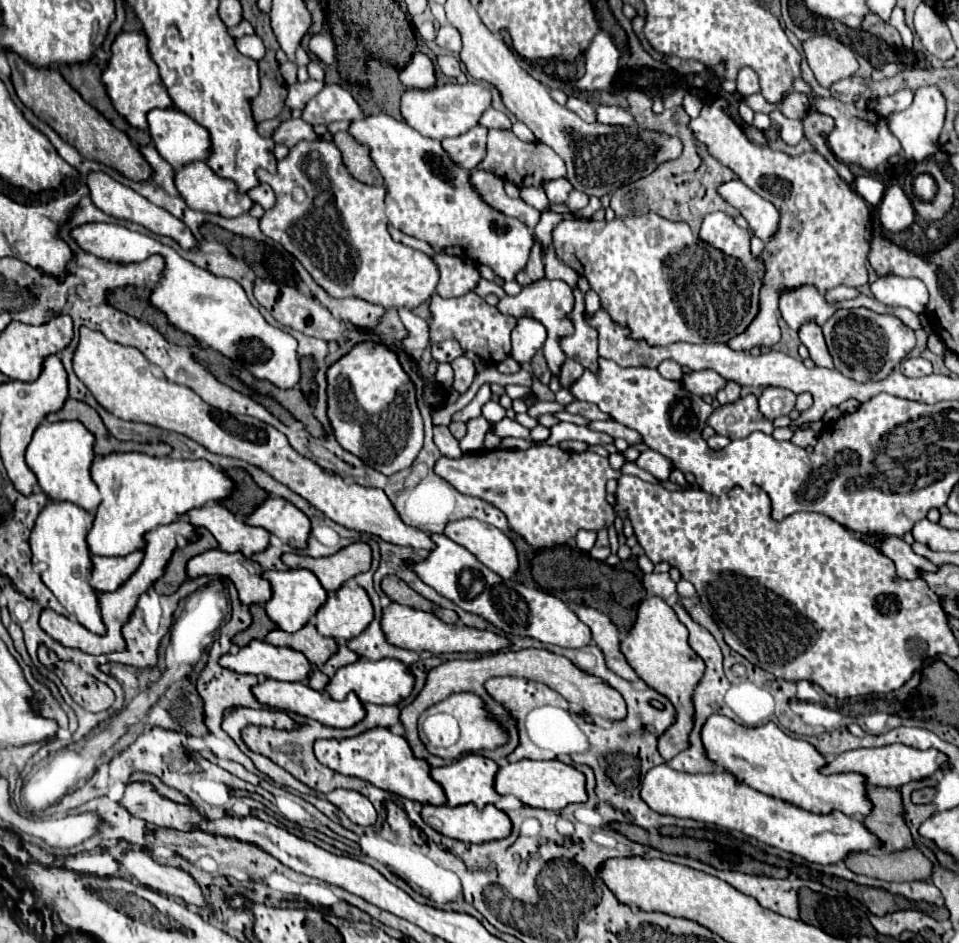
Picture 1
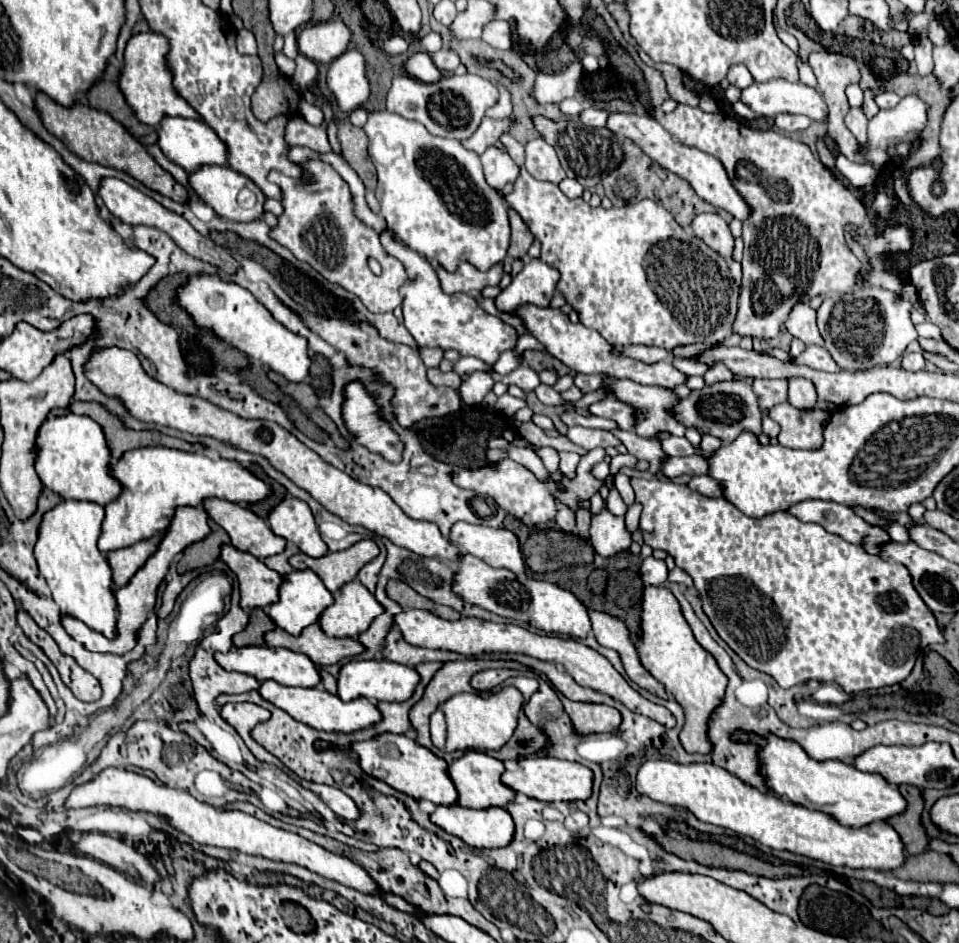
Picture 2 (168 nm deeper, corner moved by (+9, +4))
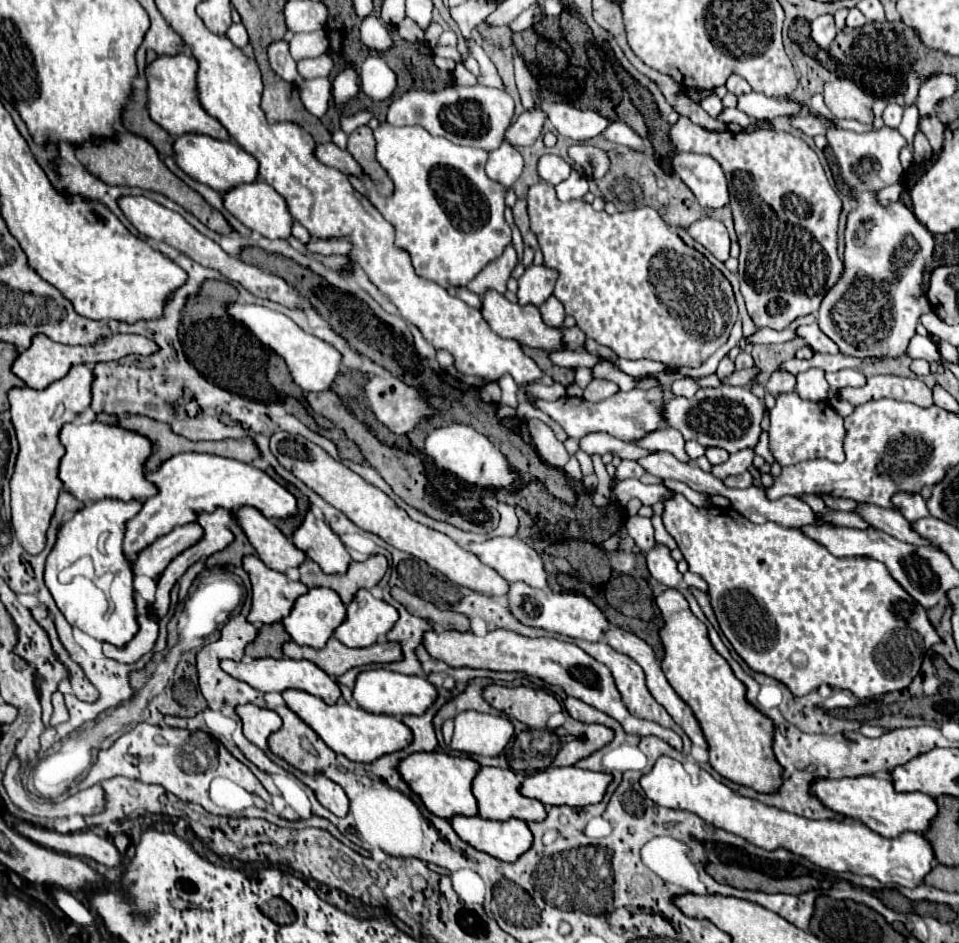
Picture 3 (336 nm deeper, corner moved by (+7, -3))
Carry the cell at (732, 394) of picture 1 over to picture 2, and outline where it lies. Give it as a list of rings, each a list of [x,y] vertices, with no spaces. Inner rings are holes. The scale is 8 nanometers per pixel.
[[[717,363],[715,367],[711,367],[711,369],[703,375],[703,379],[705,379],[707,385],[715,385],[715,383],[719,383],[719,381],[731,381],[731,379],[733,379],[733,373],[731,373],[723,363]]]

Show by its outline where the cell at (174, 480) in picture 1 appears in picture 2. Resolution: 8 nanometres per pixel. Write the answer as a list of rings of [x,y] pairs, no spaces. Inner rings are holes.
[[[141,447],[139,451],[127,451],[127,455],[123,455],[117,463],[111,463],[109,473],[113,479],[121,483],[121,493],[115,501],[105,505],[105,519],[101,523],[101,535],[97,541],[97,547],[103,553],[131,547],[137,541],[151,539],[157,533],[165,531],[175,507],[199,507],[209,497],[227,499],[233,503],[257,503],[269,495],[269,487],[261,479],[257,479],[255,475],[251,475],[247,469],[239,467],[233,461],[227,461],[227,459],[213,461],[207,455],[185,453],[169,447]]]

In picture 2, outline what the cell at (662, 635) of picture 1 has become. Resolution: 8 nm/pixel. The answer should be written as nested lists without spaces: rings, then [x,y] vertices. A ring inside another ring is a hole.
[[[645,587],[643,591],[643,609],[641,609],[641,641],[635,645],[637,655],[641,659],[641,665],[659,681],[663,683],[663,687],[675,697],[675,701],[683,707],[685,713],[685,723],[679,731],[679,741],[683,745],[683,749],[687,753],[709,753],[709,741],[707,741],[707,719],[713,711],[713,707],[717,707],[723,699],[723,691],[727,687],[727,677],[721,673],[721,669],[717,667],[715,659],[695,641],[685,617],[681,615],[681,607],[677,603],[677,599],[673,597],[673,593],[665,587]]]

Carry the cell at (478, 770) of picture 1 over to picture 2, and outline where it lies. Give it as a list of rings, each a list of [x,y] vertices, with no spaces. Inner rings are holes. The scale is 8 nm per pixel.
[[[467,751],[463,757],[455,759],[453,763],[449,763],[449,777],[457,789],[457,803],[461,807],[471,807],[471,809],[487,809],[487,807],[505,807],[515,791],[511,791],[509,787],[505,787],[501,783],[501,773],[505,771],[503,763],[499,759],[493,759],[489,757],[487,753],[481,753],[481,751]]]

